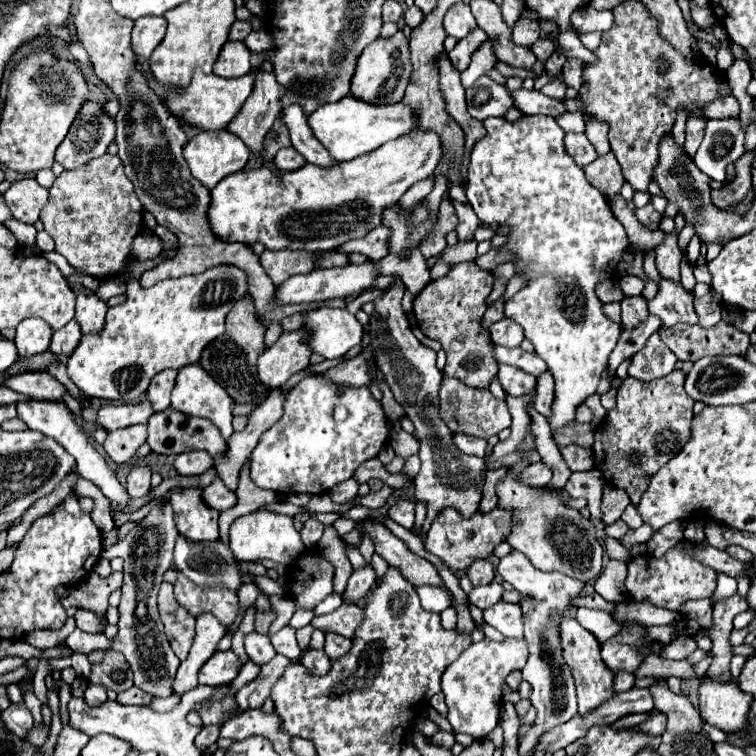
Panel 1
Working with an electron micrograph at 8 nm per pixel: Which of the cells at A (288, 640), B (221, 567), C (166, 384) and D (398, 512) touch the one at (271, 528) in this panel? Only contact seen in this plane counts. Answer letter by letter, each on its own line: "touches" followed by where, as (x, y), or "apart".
A: apart
B: touches (233, 555)
C: apart
D: apart

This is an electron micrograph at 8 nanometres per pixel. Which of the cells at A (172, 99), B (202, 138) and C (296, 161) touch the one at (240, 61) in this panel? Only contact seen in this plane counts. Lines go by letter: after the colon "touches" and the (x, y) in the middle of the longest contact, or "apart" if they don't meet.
A: touches (230, 77)
B: apart
C: apart

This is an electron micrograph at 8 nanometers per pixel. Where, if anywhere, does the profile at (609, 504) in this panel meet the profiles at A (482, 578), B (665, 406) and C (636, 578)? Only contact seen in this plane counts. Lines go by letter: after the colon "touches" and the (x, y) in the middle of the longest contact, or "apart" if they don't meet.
A: apart
B: touches (620, 488)
C: apart

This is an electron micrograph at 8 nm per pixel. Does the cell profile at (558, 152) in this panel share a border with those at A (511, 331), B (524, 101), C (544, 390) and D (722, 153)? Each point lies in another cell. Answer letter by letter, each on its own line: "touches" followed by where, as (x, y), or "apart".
A: touches (517, 324)
B: touches (539, 114)
C: touches (554, 391)
D: apart

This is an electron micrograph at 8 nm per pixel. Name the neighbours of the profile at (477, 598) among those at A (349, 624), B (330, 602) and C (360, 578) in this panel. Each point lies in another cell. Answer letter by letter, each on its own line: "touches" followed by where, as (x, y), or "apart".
A: apart
B: apart
C: apart

